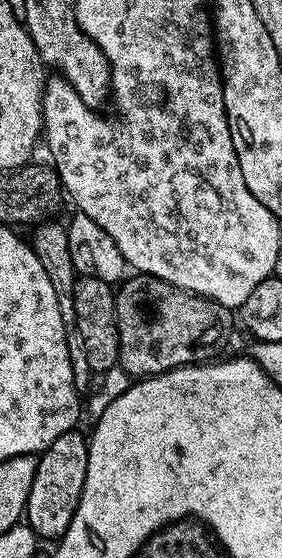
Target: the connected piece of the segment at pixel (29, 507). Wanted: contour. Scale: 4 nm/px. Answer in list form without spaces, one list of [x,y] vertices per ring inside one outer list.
[[[81,430],[59,434],[59,438],[55,438],[55,442],[51,442],[51,446],[40,453],[35,478],[31,482],[31,494],[27,498],[24,511],[34,537],[41,539],[42,536],[45,540],[56,541],[65,535],[83,494],[88,461],[89,442],[86,433],[81,433]]]

